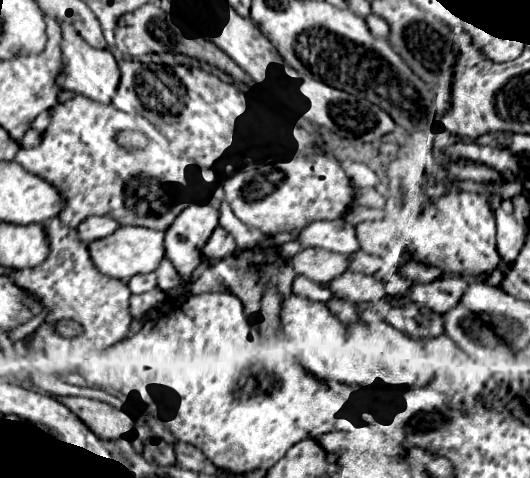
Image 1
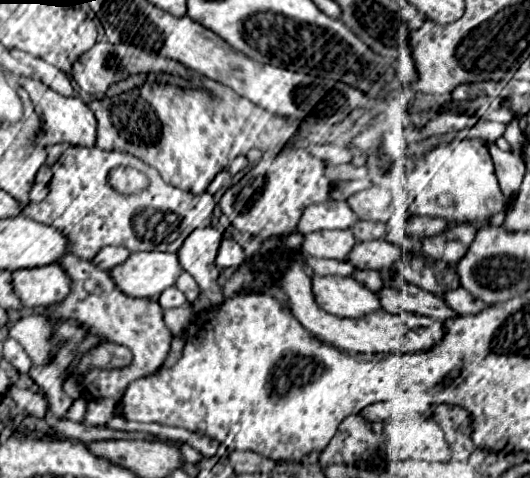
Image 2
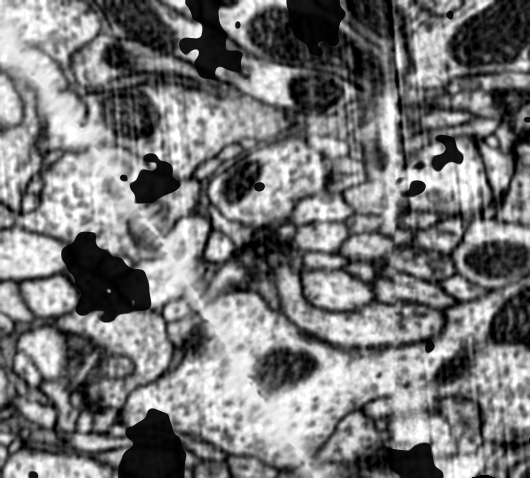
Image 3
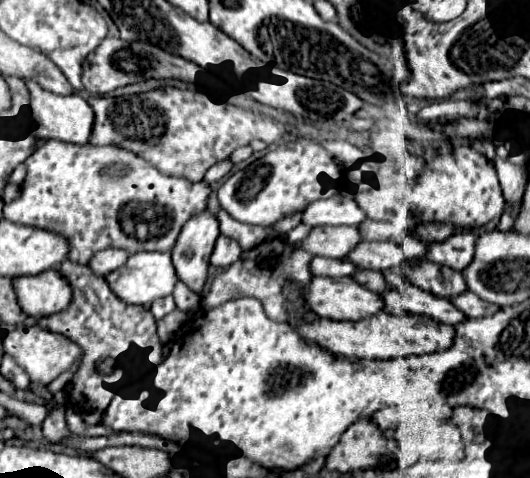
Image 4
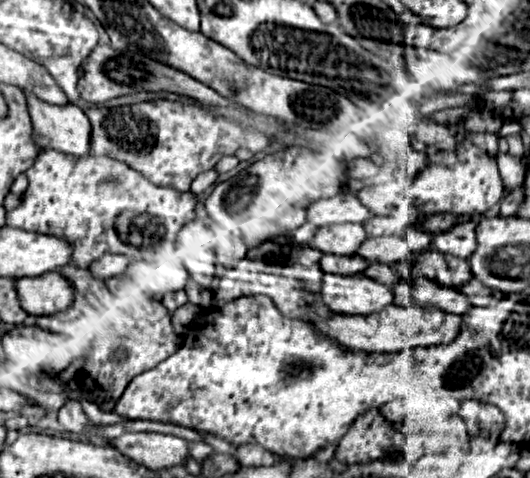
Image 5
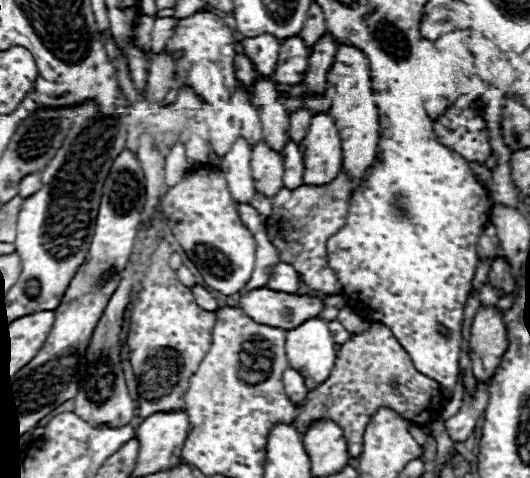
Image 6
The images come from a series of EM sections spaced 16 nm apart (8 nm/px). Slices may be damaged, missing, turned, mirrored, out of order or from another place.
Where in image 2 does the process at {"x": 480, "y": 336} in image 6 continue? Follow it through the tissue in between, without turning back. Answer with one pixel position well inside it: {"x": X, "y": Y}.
{"x": 149, "y": 460}

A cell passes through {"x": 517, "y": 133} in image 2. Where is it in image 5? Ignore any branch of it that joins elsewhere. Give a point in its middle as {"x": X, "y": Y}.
{"x": 517, "y": 148}

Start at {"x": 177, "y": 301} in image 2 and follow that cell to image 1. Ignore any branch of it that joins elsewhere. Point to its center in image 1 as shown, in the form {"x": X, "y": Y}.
{"x": 143, "y": 283}

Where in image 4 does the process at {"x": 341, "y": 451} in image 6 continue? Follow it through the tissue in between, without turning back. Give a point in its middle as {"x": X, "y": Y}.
{"x": 42, "y": 296}

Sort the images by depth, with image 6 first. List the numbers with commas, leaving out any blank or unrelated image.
6, 5, 4, 1, 3, 2

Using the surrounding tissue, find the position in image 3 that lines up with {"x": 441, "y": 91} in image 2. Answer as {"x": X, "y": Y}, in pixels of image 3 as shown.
{"x": 436, "y": 83}

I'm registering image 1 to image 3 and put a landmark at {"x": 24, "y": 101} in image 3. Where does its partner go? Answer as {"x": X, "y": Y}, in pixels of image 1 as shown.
{"x": 49, "y": 34}

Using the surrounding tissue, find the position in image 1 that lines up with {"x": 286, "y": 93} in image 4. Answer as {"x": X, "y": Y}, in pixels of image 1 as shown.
{"x": 317, "y": 104}

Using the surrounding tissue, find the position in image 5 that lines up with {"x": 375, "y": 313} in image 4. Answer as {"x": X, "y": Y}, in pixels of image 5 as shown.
{"x": 385, "y": 305}

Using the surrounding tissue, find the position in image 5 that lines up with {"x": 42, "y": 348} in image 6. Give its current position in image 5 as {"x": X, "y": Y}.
{"x": 162, "y": 16}

